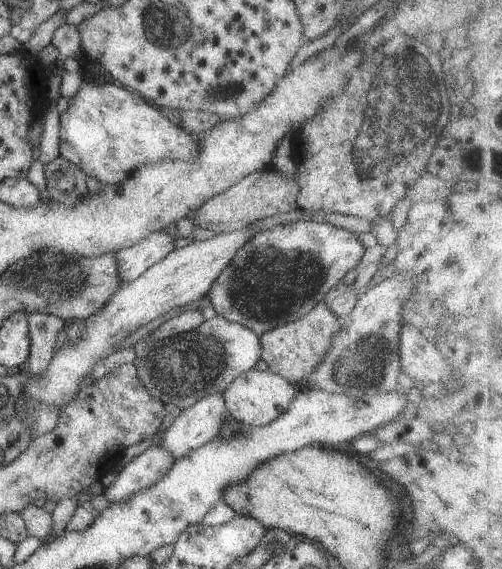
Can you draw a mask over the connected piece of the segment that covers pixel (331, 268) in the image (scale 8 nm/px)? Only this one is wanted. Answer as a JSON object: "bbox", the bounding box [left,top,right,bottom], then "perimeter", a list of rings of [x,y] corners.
{"bbox":[206,221,367,335],"perimeter":[[[297,221],[280,225],[272,223],[265,231],[260,231],[247,240],[234,255],[234,258],[219,272],[206,296],[218,315],[230,322],[251,328],[257,335],[277,326],[298,320],[308,314],[328,294],[328,291],[341,281],[341,278],[357,268],[367,249],[357,234],[337,228],[330,223]]]}

